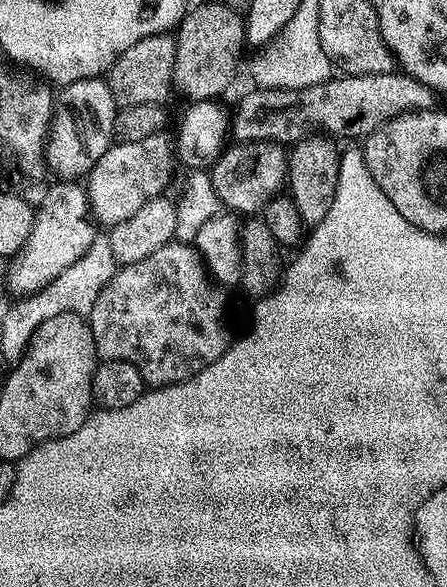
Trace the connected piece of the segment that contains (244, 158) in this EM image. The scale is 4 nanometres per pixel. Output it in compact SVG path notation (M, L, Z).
M272 140L238 142L227 147L209 169L210 181L219 201L231 213L258 214L269 200L283 191L288 180L288 152L283 145Z

